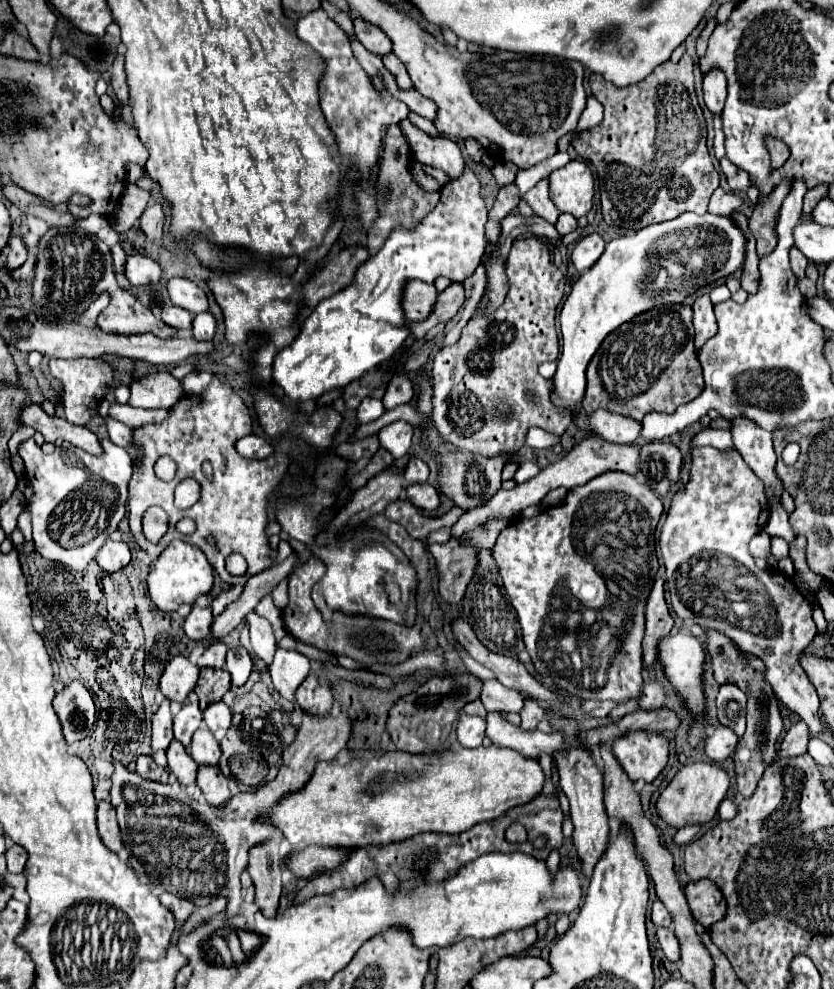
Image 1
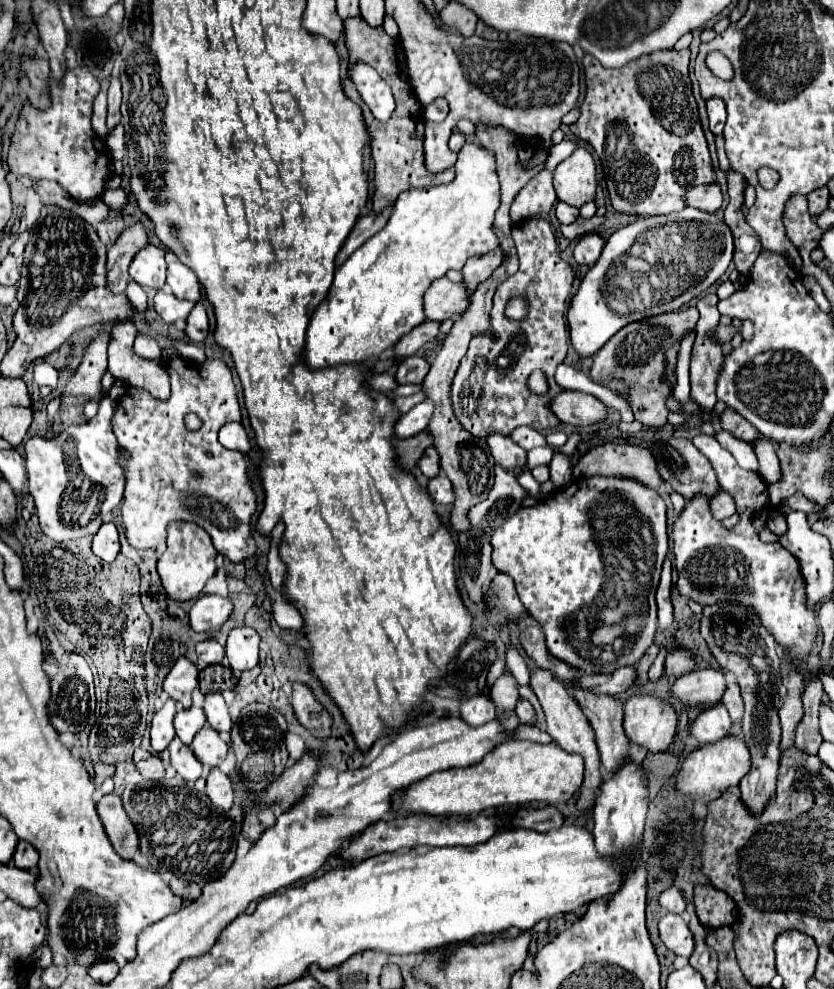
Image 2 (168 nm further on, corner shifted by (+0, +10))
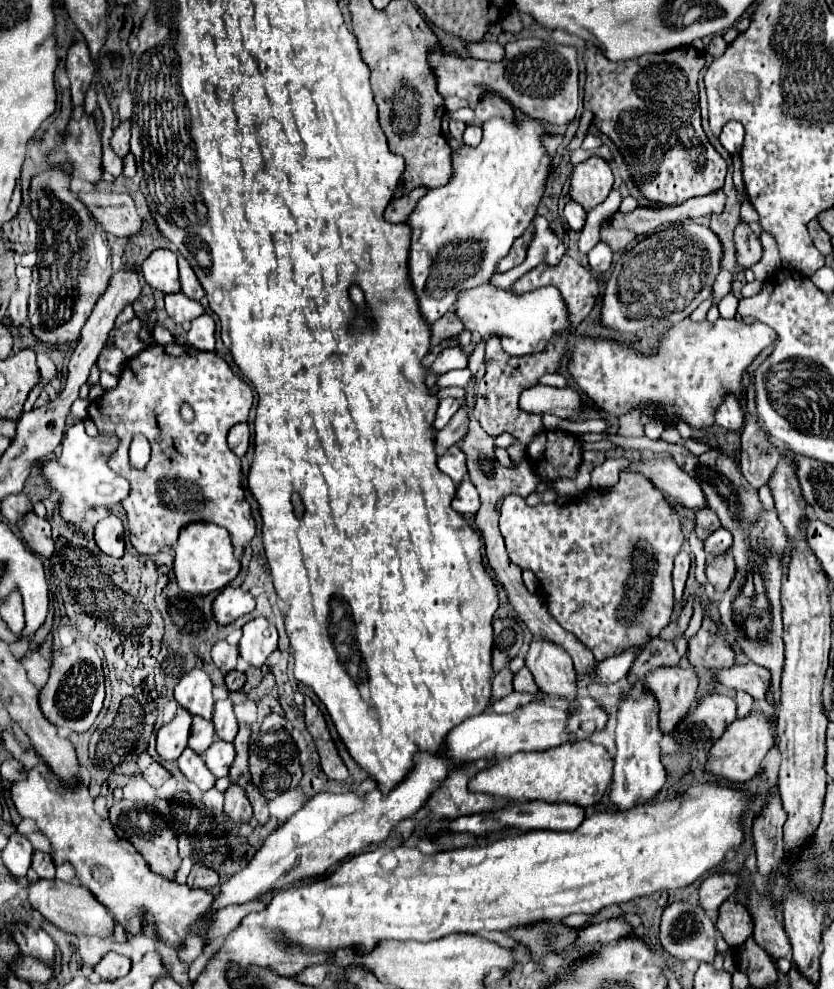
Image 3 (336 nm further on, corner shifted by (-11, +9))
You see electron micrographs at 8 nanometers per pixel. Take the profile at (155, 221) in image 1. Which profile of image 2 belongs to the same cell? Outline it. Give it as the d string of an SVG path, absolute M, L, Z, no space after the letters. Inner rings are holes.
M143 225L127 227L121 237L109 247L107 251L107 287L111 293L119 295L125 291L127 283L131 281L127 269L137 255L139 249L147 245L147 235Z

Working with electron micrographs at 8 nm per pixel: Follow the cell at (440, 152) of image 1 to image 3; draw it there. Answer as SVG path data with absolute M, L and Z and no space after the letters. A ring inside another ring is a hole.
M476 124L466 126L466 132L464 132L464 144L466 144L466 146L478 146L480 140L482 140L482 128L476 126Z

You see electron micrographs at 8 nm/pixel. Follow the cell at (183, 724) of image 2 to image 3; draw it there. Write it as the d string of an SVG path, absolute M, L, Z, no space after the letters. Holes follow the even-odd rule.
M194 716L192 718L192 730L190 730L190 740L188 740L188 746L198 752L198 754L204 754L206 748L214 742L214 724L210 720L204 720L204 718L198 718Z

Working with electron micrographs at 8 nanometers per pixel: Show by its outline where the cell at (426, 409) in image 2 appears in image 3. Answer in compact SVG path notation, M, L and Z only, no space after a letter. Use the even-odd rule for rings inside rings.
M444 398L444 400L440 400L438 410L436 410L436 418L434 418L434 422L432 422L434 432L442 430L442 428L448 424L448 420L456 414L458 408L460 408L460 402L454 400L454 398Z

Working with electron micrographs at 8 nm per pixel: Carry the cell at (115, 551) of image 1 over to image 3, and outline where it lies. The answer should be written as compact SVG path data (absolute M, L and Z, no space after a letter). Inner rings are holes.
M110 514L108 518L100 520L96 524L96 544L98 548L112 556L112 558L122 558L124 556L124 526L122 520L114 514Z

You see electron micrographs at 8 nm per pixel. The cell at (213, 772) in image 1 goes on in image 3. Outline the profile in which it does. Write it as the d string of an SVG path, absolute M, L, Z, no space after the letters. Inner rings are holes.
M230 784L228 790L224 792L226 800L224 800L224 812L234 820L234 822L248 822L252 818L252 806L246 800L246 794L242 792L242 788L238 788L238 784Z

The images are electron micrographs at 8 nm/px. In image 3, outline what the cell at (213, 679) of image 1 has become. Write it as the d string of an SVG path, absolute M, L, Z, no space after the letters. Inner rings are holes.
M230 672L228 676L226 676L226 688L230 690L230 692L236 692L236 690L242 690L242 686L246 684L246 674L244 672Z

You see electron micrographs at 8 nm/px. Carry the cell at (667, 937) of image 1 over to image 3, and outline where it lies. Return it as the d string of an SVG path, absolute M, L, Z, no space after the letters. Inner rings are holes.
M674 902L662 914L660 924L662 946L678 960L698 960L712 962L716 958L716 926L714 920L704 914L704 910L694 902Z

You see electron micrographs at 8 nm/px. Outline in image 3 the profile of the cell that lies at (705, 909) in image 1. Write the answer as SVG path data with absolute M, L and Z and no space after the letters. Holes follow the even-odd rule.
M726 900L720 906L716 930L724 936L728 946L740 946L748 936L752 936L752 916L744 904L736 904L734 900Z

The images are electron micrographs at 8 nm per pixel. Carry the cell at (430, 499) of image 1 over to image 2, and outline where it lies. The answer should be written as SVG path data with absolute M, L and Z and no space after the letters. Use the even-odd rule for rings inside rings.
M441 471L437 477L429 479L427 483L431 497L439 505L453 505L455 503L455 493L453 493L453 483L447 479L447 475Z

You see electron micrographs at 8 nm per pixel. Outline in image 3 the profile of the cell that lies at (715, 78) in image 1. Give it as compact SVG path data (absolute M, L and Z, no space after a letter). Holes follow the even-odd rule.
M738 122L724 124L724 128L722 128L722 132L720 132L720 142L722 142L722 146L724 146L730 154L740 152L742 140L744 140L744 128L742 128L742 124L738 124Z

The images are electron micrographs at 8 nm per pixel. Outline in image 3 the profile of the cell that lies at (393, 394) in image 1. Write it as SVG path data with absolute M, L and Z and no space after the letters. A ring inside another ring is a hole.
M446 348L436 356L436 360L430 366L430 372L434 376L442 376L442 374L446 374L450 370L466 368L466 360L468 360L468 356L460 348Z

